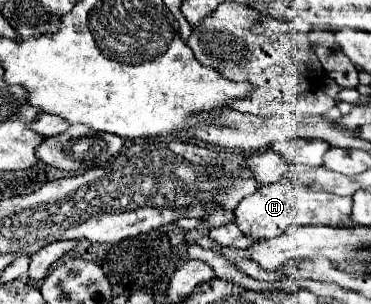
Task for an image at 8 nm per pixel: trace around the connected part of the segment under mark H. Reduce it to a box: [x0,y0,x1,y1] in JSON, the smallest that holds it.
[234,179,352,239]

